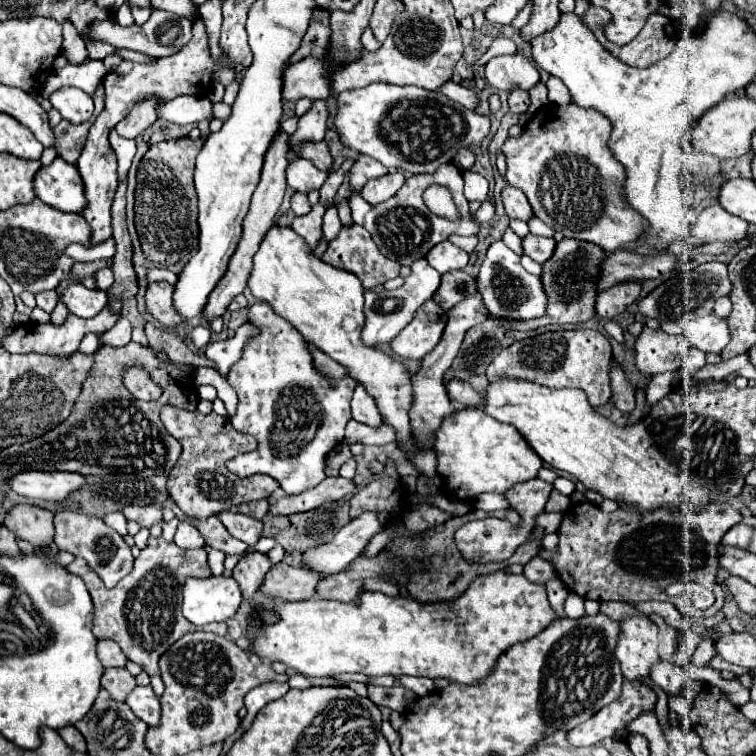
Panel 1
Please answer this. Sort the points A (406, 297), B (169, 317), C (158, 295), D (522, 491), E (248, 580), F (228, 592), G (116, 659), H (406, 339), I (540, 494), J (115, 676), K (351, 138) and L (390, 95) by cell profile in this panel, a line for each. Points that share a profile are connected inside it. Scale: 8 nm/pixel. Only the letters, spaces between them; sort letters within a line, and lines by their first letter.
A
B C
D I
E
F
G
H
J
K L

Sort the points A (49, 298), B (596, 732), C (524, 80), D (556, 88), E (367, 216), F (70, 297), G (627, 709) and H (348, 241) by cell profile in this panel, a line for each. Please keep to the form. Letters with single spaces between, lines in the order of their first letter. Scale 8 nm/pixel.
A
B G
C
D
E
F
H

